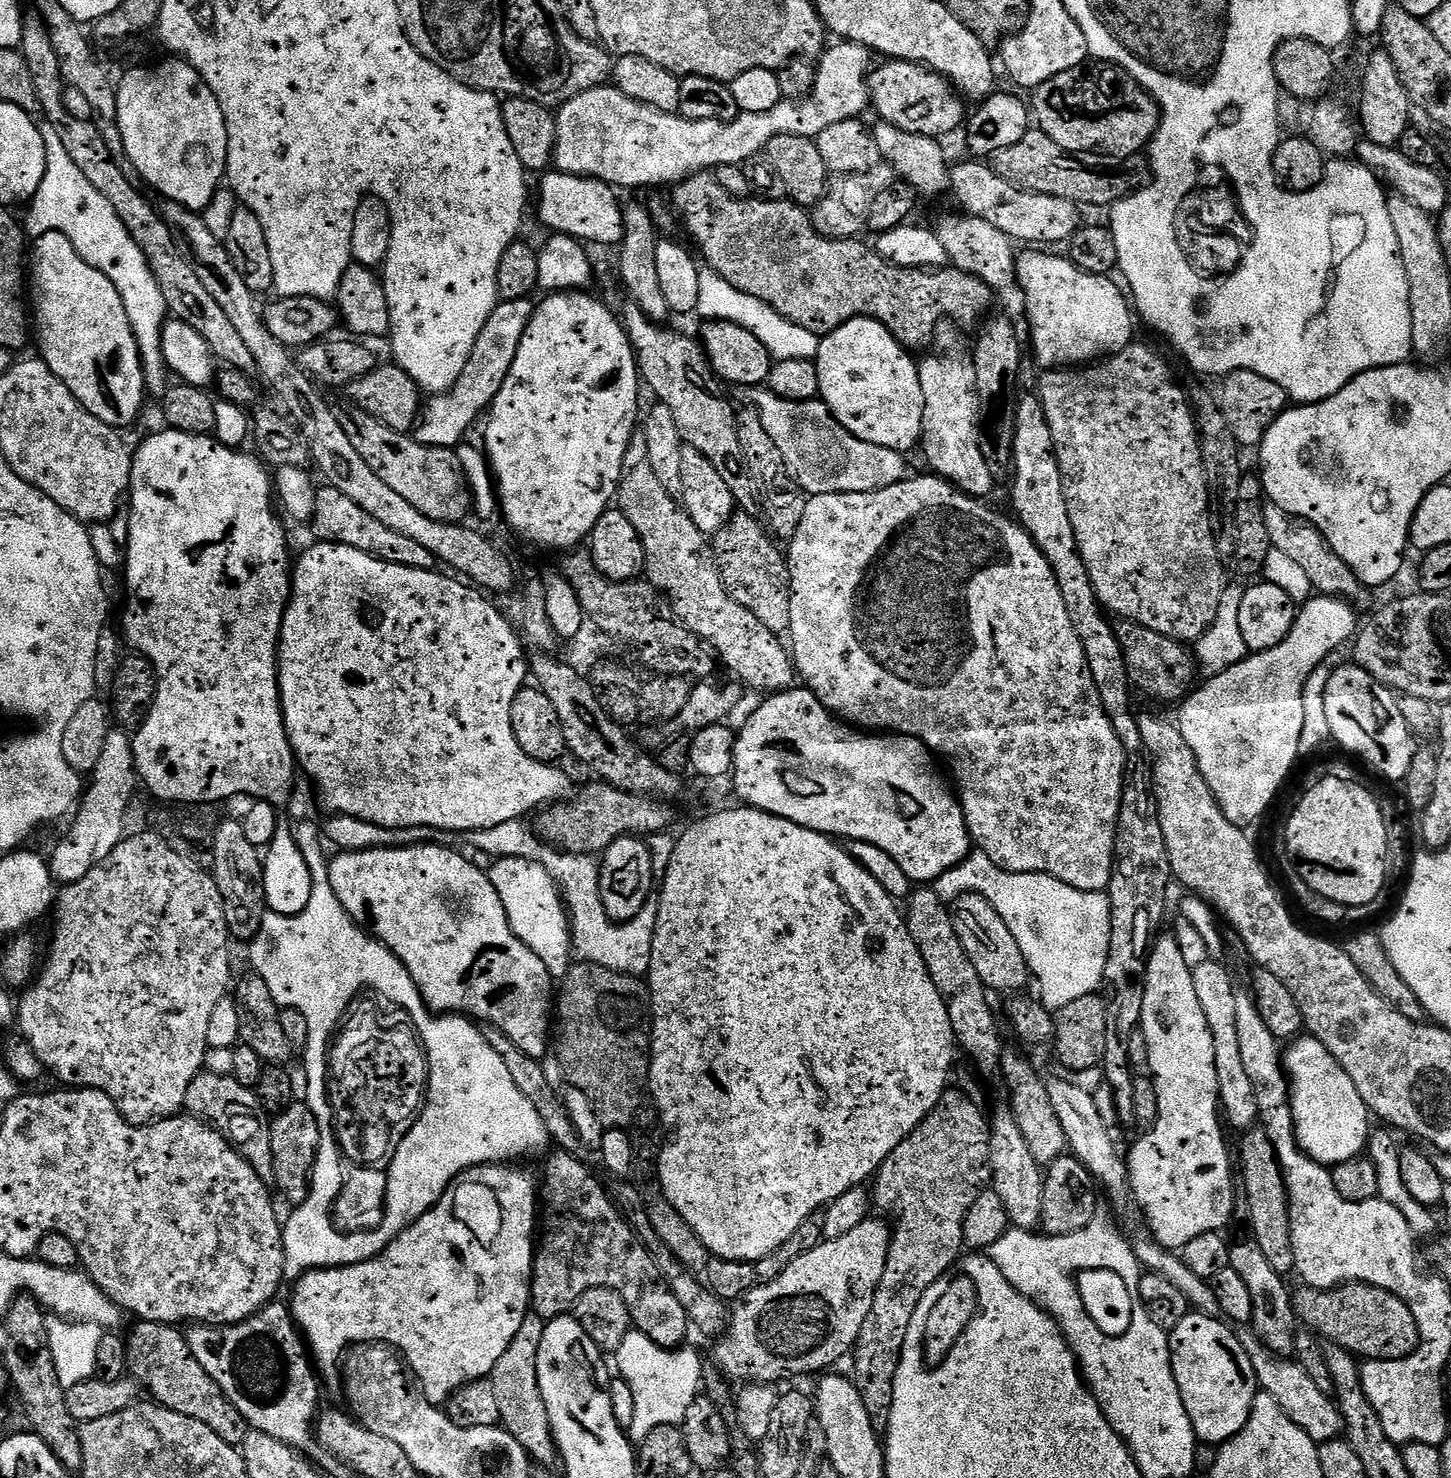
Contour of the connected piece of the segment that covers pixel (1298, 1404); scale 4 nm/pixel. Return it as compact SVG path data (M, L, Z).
M1250 1330L1241 1331L1239 1337L1254 1366L1257 1385L1266 1394L1270 1394L1270 1398L1274 1398L1278 1406L1282 1406L1282 1410L1286 1410L1294 1426L1302 1429L1318 1446L1328 1440L1337 1439L1344 1432L1344 1420L1340 1417L1335 1399L1322 1394L1310 1374L1306 1374L1306 1370L1302 1370L1302 1366L1297 1364L1295 1359L1275 1356L1273 1352L1266 1350L1266 1346L1262 1346L1262 1342Z

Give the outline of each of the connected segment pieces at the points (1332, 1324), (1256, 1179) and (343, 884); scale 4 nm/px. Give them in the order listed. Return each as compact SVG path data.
M1345 1282L1335 1288L1300 1286L1292 1292L1292 1309L1305 1329L1365 1361L1404 1360L1413 1356L1420 1345L1420 1331L1410 1306L1390 1290L1378 1286L1355 1282Z
M1263 1127L1249 1128L1241 1136L1244 1137L1240 1140L1238 1180L1242 1185L1243 1203L1244 1200L1248 1203L1248 1224L1252 1227L1250 1236L1258 1242L1258 1250L1262 1250L1263 1256L1270 1261L1270 1267L1278 1270L1280 1276L1287 1277L1295 1269L1296 1259L1290 1230L1288 1191L1284 1185L1278 1154L1274 1150L1274 1142L1270 1142Z
M415 844L409 848L367 848L364 852L340 852L336 857L327 861L328 877L330 886L338 898L338 902L347 910L348 918L356 921L357 925L367 926L371 935L375 936L380 943L386 945L389 952L396 955L397 960L402 962L402 966L410 974L412 985L420 992L420 998L428 1005L429 1009L436 1014L463 1014L473 1021L488 1020L491 1027L496 1028L522 1054L530 1054L530 1058L543 1061L544 1055L550 1052L550 1029L554 1024L554 981L552 975L547 972L547 968L542 958L530 950L530 946L522 943L511 929L510 919L507 918L506 908L502 904L498 892L491 884L489 873L483 868L475 868L466 857L456 848L444 848L440 844Z

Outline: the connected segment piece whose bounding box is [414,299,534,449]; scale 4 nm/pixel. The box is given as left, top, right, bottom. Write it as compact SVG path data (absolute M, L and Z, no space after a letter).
M531 299L527 300L500 300L496 309L486 318L486 326L482 326L482 334L478 334L478 342L474 342L474 350L466 362L466 370L454 382L452 391L443 394L436 394L432 400L423 405L422 415L414 429L414 438L419 444L429 444L432 448L451 448L457 447L456 443L467 434L472 428L472 423L476 419L483 417L489 411L498 394L502 390L502 382L506 382L506 374L510 374L510 366L514 366L514 354L518 354L518 346L522 342L522 334L526 330L528 320L532 317L534 304Z

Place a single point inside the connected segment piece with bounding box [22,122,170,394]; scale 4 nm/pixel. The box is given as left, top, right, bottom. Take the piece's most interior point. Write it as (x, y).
(66, 203)

